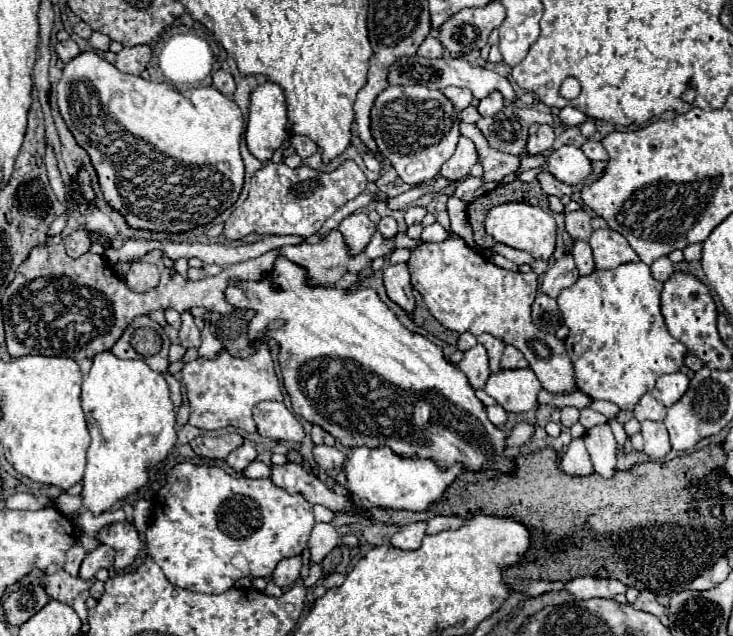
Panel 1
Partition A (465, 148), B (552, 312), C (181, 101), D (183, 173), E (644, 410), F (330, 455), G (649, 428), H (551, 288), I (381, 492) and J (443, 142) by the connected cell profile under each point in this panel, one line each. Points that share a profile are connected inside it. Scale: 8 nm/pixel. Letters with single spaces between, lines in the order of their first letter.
A
B
C D
E
F
G
H
I
J

